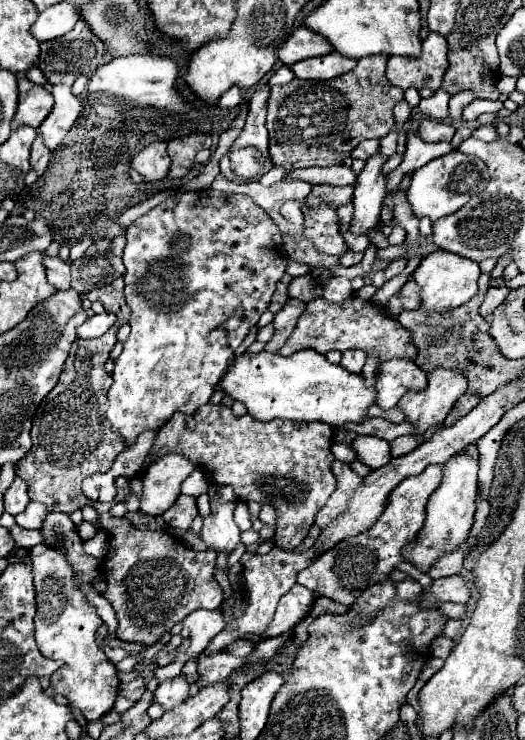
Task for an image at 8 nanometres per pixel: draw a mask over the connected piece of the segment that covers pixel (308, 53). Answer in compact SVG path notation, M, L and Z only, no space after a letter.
M298 27L292 37L286 41L286 45L278 51L278 57L284 65L294 65L302 59L310 57L322 57L332 53L334 47L318 33L314 33L308 27Z

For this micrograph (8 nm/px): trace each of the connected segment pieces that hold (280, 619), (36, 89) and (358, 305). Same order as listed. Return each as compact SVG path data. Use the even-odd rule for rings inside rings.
M298 583L286 595L282 595L282 599L278 601L278 609L276 609L270 625L262 633L262 637L276 637L276 635L282 635L284 631L292 629L308 613L310 595L312 595L312 591Z
M18 75L18 87L20 87L20 101L16 117L12 121L12 129L14 131L20 127L36 129L50 115L50 109L54 107L54 97L46 87L30 83L24 75Z
M356 295L348 297L346 303L328 303L324 299L310 301L294 333L280 347L278 353L292 355L300 349L314 349L322 355L328 353L330 349L338 349L338 351L362 349L368 355L376 355L378 363L390 359L408 359L408 361L416 359L416 345L412 341L412 333L406 327L402 327L384 305L360 299Z

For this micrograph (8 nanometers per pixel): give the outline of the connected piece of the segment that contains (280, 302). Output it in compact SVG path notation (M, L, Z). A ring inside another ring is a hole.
M278 283L276 293L274 293L274 297L272 297L274 309L276 309L276 311L280 311L280 307L284 307L284 305L286 305L286 301L288 301L288 287L286 287L284 283Z

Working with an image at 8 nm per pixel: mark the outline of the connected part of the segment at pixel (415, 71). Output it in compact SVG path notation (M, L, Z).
M430 33L422 43L422 57L390 57L386 77L402 91L406 91L408 87L428 87L432 91L438 91L442 85L442 77L448 69L446 51L446 39L438 33Z

